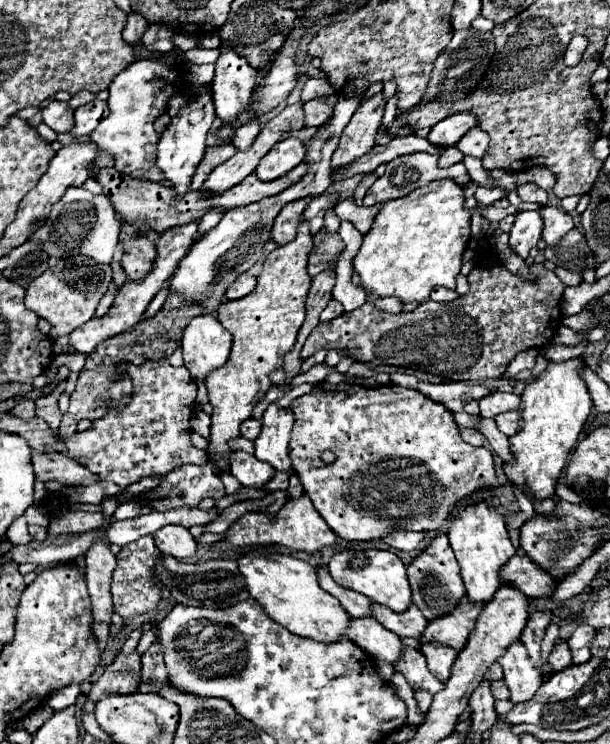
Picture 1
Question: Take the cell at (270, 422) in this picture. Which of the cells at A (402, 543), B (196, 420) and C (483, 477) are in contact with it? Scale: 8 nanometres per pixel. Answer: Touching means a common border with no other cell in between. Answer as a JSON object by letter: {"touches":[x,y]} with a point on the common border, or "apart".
{"A":"apart","B":"apart","C":{"touches":[289,438]}}

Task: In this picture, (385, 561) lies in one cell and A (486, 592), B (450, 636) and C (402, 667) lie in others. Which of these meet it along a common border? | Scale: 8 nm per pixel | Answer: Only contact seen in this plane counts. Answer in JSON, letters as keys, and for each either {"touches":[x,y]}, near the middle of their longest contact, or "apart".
{"A":"apart","B":"apart","C":"apart"}

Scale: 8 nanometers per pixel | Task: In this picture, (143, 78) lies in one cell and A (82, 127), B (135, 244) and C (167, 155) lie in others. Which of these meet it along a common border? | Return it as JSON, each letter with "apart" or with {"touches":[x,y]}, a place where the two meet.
{"A":{"touches":[102,118]},"B":"apart","C":{"touches":[156,149]}}

